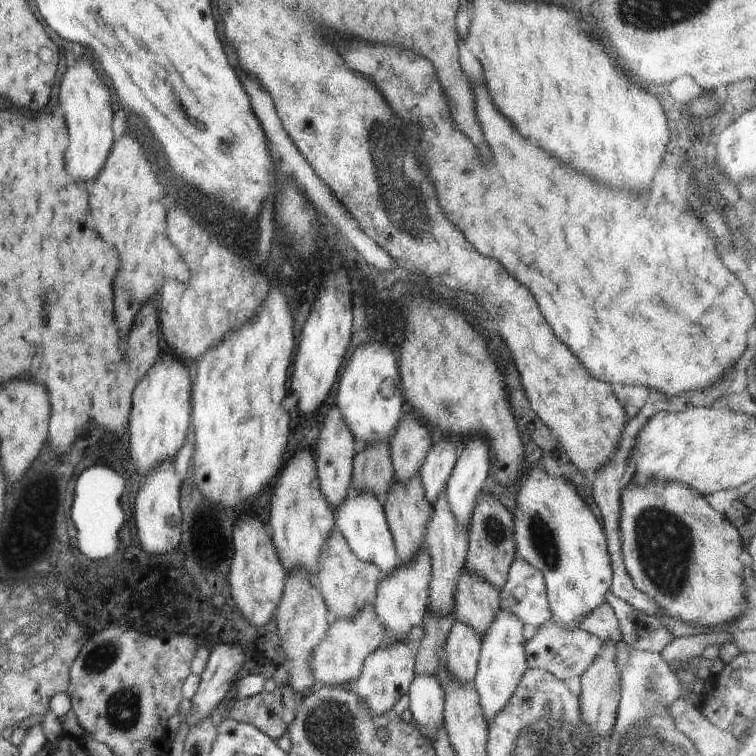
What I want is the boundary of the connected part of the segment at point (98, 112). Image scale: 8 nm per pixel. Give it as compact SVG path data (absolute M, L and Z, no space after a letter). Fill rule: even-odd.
M78 60L66 70L60 84L60 106L64 108L64 120L68 126L68 150L66 150L66 172L76 182L96 180L112 148L112 108L110 92L102 78L94 70L92 62Z

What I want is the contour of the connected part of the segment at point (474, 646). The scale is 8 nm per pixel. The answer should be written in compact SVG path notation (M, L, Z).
M455 621L443 649L443 662L452 680L474 680L478 670L481 644L481 635L474 632L472 626Z

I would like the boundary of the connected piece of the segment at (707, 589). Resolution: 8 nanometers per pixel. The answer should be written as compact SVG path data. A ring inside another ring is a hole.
M631 481L622 492L620 512L619 529L625 569L628 571L634 586L640 590L640 592L646 594L646 596L650 596L650 598L660 606L660 610L666 612L667 616L671 616L676 620L682 620L686 624L697 627L700 629L700 632L705 632L706 629L710 627L712 634L716 635L715 631L718 630L717 626L734 622L750 609L747 604L748 587L744 585L743 578L745 567L741 562L741 554L745 550L742 538L740 534L738 534L738 530L736 530L724 516L718 514L718 512L714 512L714 510L710 508L710 504L704 500L704 496L696 494L696 492L694 492L692 488L688 488L686 484L676 484L676 482L672 482L672 484L646 484L646 486L642 488L642 486L638 486L636 482Z

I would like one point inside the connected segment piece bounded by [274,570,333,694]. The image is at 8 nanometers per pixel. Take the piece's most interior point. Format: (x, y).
(303, 619)

